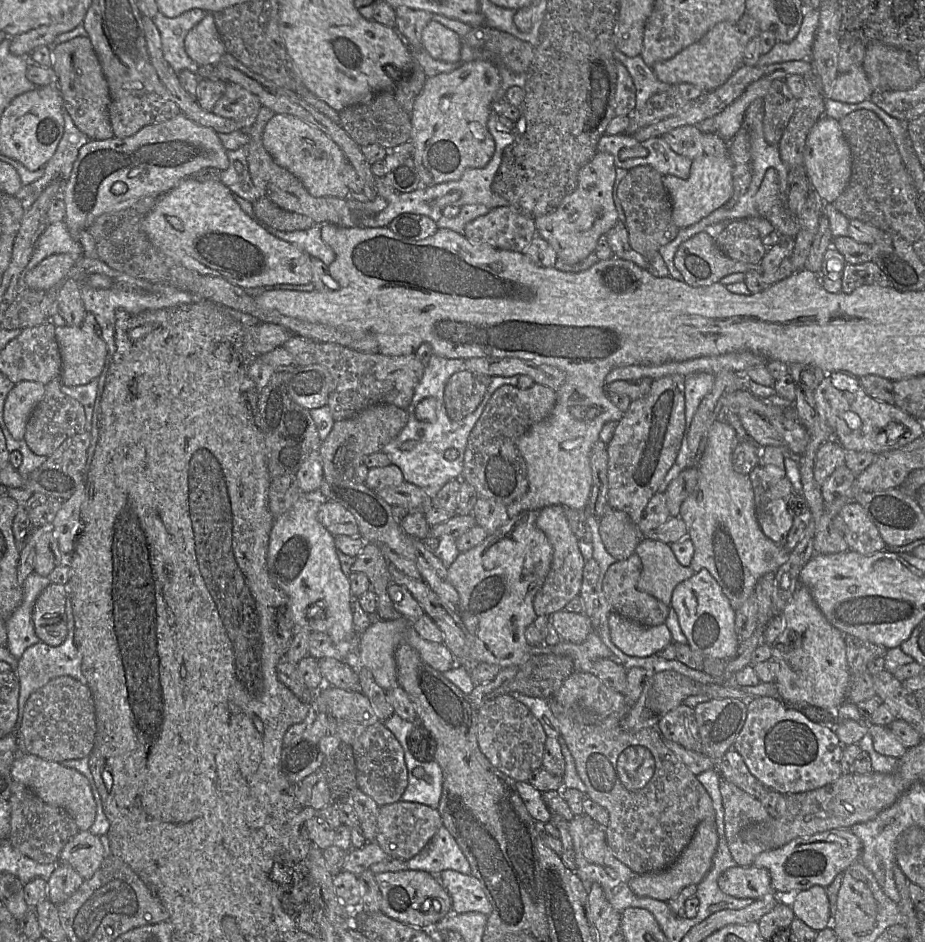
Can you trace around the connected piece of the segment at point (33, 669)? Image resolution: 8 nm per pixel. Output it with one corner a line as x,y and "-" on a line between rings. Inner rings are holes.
68,603
66,612
66,621
68,633
65,641
59,646
49,646
39,642
29,647
18,659
17,668
12,670
15,672
19,681
19,697
18,697
18,719
15,725
15,735
19,734
19,727
22,720
23,710
28,698
37,690
44,687
53,679
61,676
72,677
82,684
87,684
86,678
81,672
81,654
75,646
74,633
75,622
72,614
71,603

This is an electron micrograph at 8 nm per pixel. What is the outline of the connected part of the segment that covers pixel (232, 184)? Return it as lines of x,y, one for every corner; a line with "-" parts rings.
249,142
237,150
227,150
229,166
221,171
219,180
234,195
250,203
256,202
262,197
261,191
257,189
249,175
247,156

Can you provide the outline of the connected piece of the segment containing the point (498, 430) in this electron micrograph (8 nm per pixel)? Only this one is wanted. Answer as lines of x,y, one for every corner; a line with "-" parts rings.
536,383
527,389
520,389
516,386
505,384
491,394
468,438
464,455
462,480
475,488
478,497
495,500
508,506
519,500
527,492
527,465
519,451
519,439
531,426
546,419
551,414
556,400
556,391

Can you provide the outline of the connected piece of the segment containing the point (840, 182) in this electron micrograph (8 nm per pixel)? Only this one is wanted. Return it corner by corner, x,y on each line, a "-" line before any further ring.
824,115
811,128
805,141
804,166
811,188
825,203
833,203
844,191
851,176
852,157
836,119

